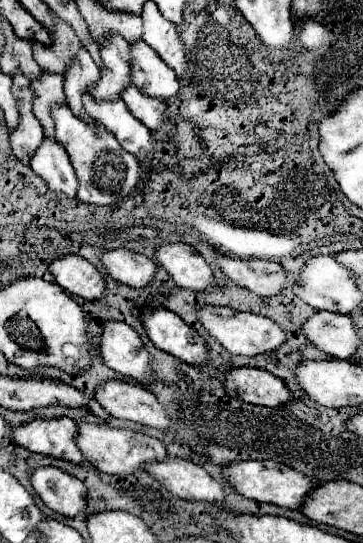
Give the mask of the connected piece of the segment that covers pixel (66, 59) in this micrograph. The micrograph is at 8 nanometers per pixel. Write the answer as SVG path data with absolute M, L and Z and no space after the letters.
M55 18L55 30L51 34L51 40L53 44L49 48L45 48L43 44L33 44L33 58L37 60L43 72L63 76L69 68L69 62L77 56L81 42L57 18Z

